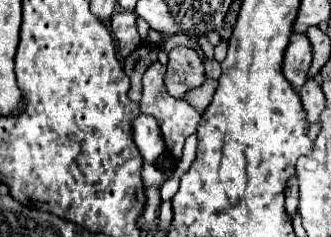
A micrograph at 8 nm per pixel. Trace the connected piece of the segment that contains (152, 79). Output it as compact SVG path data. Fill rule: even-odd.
M152 63L148 67L148 71L144 73L144 79L142 79L142 101L140 101L140 109L142 113L146 115L152 115L158 125L160 125L160 131L162 131L162 139L166 143L166 149L178 159L182 155L182 147L184 147L184 141L188 135L196 133L196 127L200 123L200 113L188 103L188 101L182 101L182 99L174 99L168 91L166 91L166 85L164 85L164 75L166 75L166 67L162 63Z

